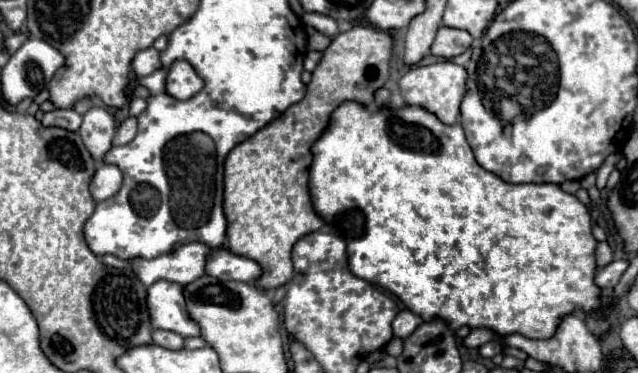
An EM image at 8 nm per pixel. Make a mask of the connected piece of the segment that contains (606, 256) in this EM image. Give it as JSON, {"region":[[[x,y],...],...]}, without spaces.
{"region":[[[598,242],[595,256],[597,266],[601,268],[608,265],[613,260],[613,251],[607,242]]]}

